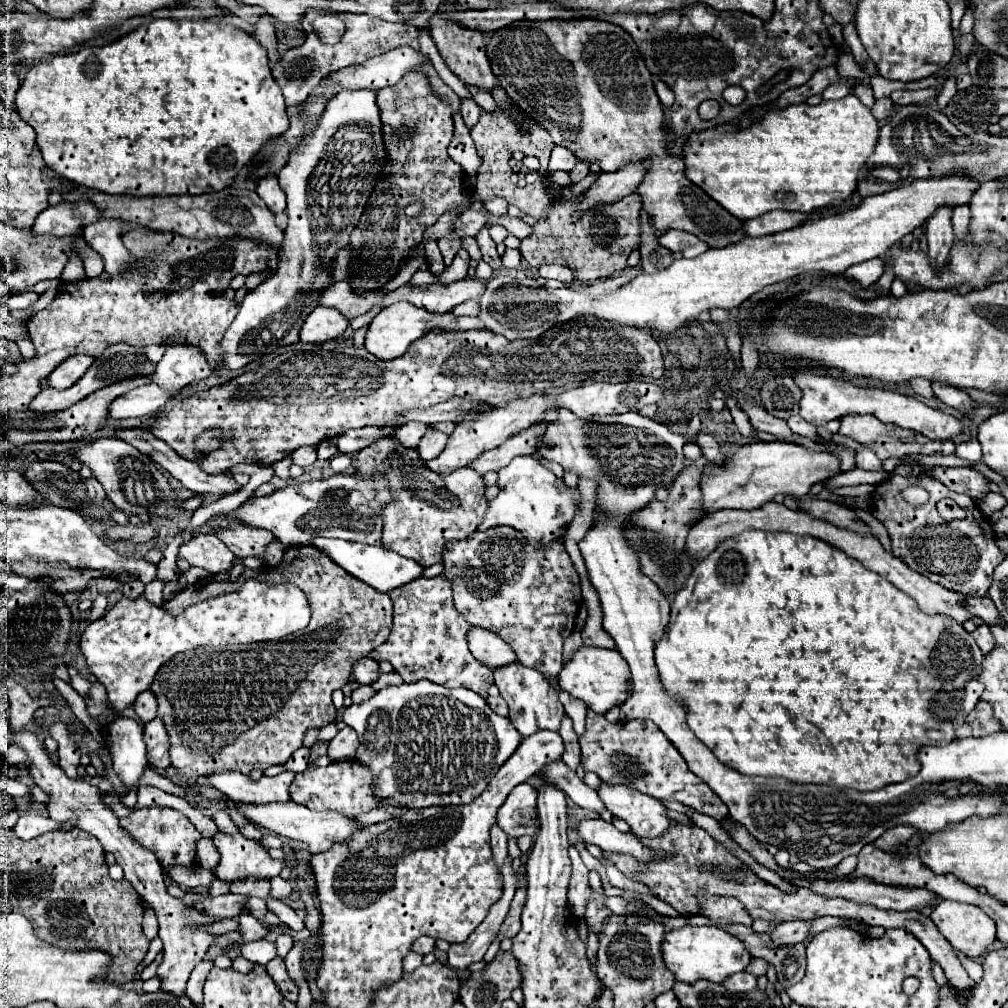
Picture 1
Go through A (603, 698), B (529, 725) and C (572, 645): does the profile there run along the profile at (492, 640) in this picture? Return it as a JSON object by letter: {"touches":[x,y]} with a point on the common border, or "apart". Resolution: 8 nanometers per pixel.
{"A":"apart","B":{"touches":[504,664]},"C":"apart"}

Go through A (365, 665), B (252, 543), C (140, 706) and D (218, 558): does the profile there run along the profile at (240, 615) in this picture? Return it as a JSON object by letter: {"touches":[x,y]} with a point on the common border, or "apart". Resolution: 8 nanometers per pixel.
{"A":"apart","B":"apart","C":{"touches":[138,695]},"D":"apart"}

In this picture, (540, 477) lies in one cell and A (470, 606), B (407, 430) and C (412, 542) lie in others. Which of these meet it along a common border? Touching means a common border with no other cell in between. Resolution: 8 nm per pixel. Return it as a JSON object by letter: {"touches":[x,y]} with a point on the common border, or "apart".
{"A":{"touches":[522,534]},"B":"apart","C":{"touches":[483,517]}}

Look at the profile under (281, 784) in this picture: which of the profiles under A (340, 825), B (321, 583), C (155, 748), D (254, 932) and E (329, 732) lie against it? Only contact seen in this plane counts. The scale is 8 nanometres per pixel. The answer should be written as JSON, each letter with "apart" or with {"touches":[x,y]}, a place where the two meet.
{"A":{"touches":[262,803]},"B":{"touches":[227,770]},"C":"apart","D":"apart","E":"apart"}

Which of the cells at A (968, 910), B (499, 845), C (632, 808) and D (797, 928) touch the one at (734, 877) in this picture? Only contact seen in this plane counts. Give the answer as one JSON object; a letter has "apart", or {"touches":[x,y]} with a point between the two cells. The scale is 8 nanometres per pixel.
{"A":{"touches":[941,933]},"B":"apart","C":{"touches":[658,835]},"D":{"touches":[791,920]}}

